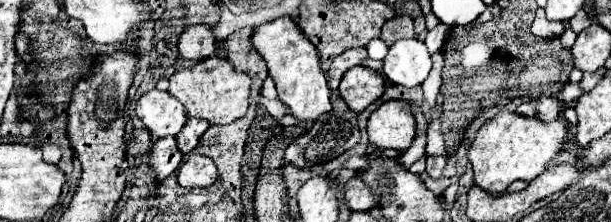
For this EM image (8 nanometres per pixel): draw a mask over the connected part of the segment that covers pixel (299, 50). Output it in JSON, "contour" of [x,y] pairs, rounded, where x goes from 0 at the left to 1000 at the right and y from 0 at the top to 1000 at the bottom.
{"contour":[[[471,72],[422,117],[419,144],[409,162],[409,189],[435,279],[439,333],[452,378],[455,441],[471,477],[478,523],[484,523],[488,541],[514,550],[524,514],[540,505],[540,405],[537,360],[524,306],[520,216],[511,207],[511,189]]]}

